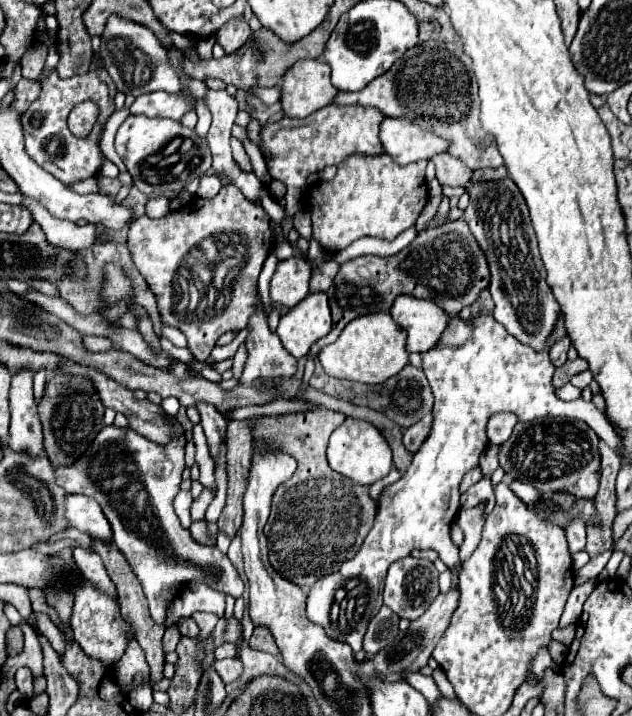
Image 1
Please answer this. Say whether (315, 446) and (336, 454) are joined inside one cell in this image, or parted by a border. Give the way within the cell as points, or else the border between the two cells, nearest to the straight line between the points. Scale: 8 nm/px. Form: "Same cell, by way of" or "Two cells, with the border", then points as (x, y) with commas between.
Two cells, with the border (346, 417), (346, 421), (340, 427), (337, 427), (331, 435), (326, 450), (327, 461), (333, 471), (348, 477), (359, 485), (369, 486)

